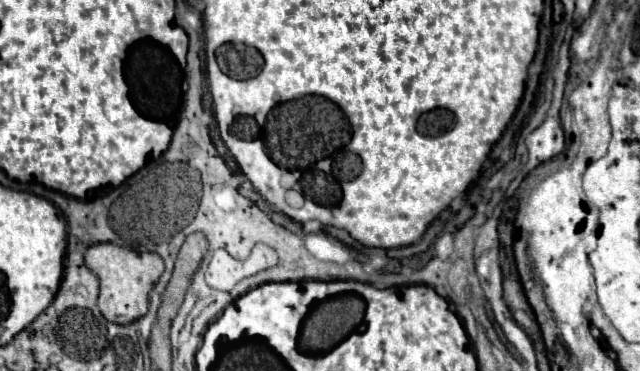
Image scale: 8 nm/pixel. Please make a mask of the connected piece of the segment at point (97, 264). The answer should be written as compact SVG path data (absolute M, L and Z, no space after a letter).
M98 243L88 247L84 255L86 267L98 277L100 281L100 297L98 307L102 315L110 323L128 325L148 311L148 293L158 281L164 271L164 261L156 253L136 253L126 247L118 247L114 243Z

